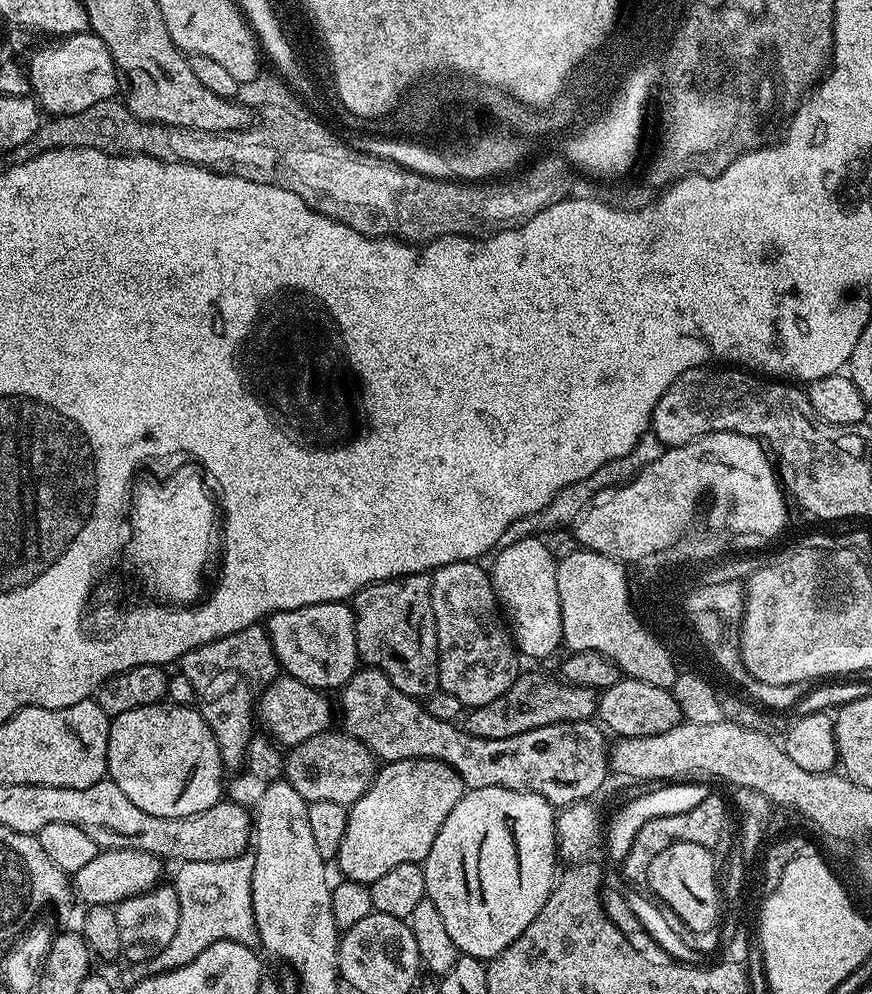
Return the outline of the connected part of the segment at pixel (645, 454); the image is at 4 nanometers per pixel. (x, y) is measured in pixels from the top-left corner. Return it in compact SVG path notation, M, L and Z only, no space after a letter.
M646 434L641 440L636 441L634 450L630 450L630 454L614 458L610 462L606 462L602 466L598 466L598 470L594 470L594 474L590 474L590 478L582 478L578 482L574 482L570 486L566 486L558 492L548 505L540 512L532 512L529 516L523 516L521 520L517 520L514 525L514 532L517 537L536 536L544 534L540 532L548 532L551 528L560 528L571 525L572 521L580 515L580 511L592 501L592 496L598 494L604 488L617 488L620 484L627 484L628 481L634 479L640 471L642 471L650 462L658 462L658 458L664 453L665 447L660 443L657 436Z

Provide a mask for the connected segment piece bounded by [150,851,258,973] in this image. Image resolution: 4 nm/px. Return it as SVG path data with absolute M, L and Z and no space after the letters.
M251 851L238 858L226 858L214 862L183 862L176 872L174 887L178 894L178 936L162 954L151 961L153 973L168 972L192 964L205 946L229 940L249 946L257 943L256 919L252 905L252 879L254 878L254 855Z

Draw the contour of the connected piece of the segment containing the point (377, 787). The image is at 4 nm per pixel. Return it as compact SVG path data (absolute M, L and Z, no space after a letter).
M402 760L385 763L371 786L348 808L346 834L336 852L340 876L371 886L394 866L420 864L430 854L442 822L458 806L466 785L446 762L441 760Z

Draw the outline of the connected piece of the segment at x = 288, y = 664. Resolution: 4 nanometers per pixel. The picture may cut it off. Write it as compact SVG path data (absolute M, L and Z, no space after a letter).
M351 603L319 604L318 606L302 606L298 610L273 612L267 617L266 627L281 669L287 675L298 678L298 682L306 682L306 686L311 688L339 690L356 673L361 663L356 637L356 616L352 612Z

